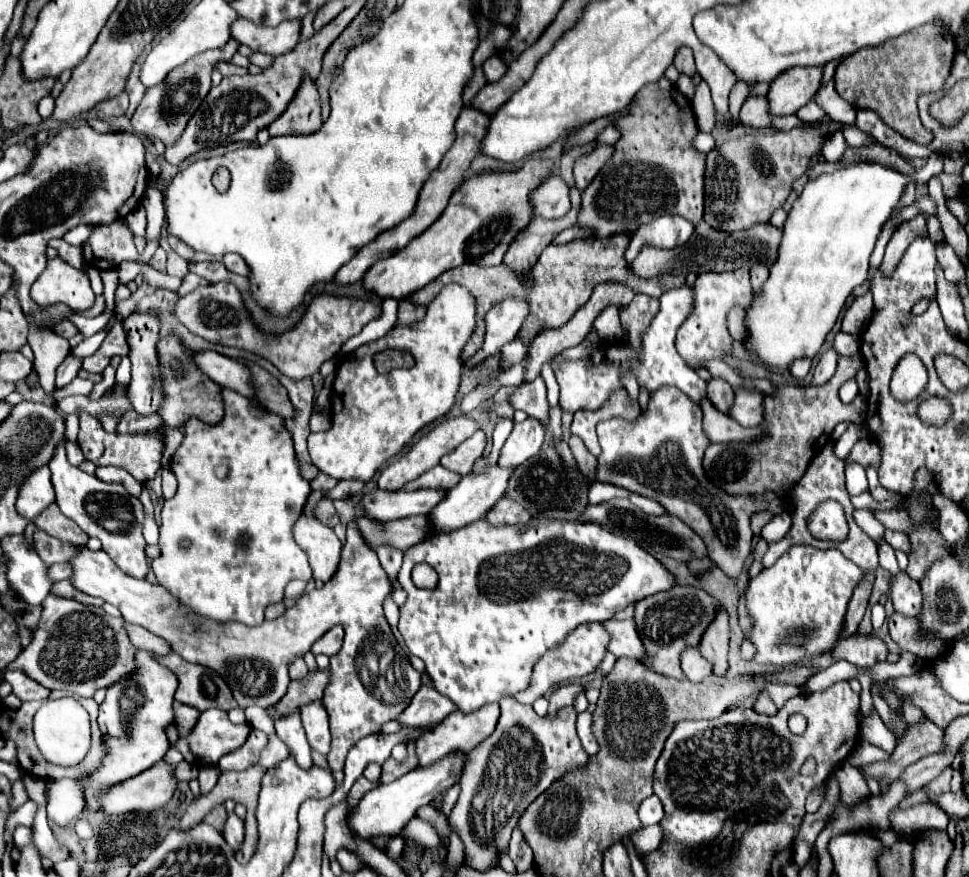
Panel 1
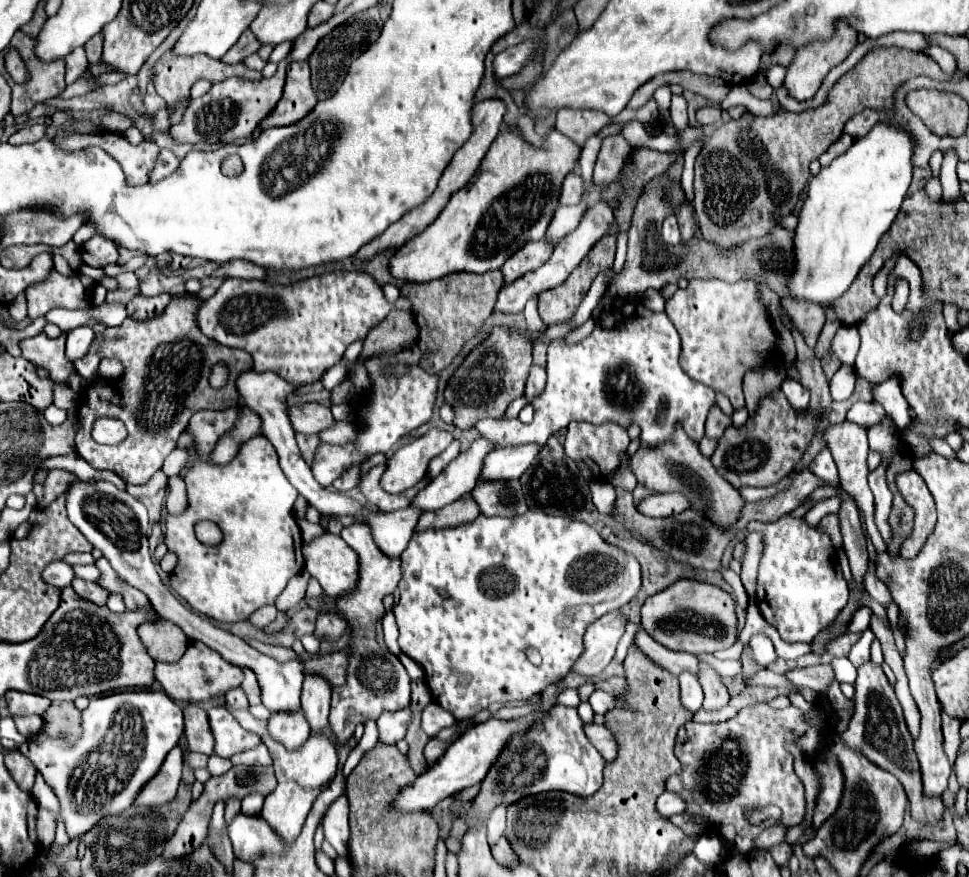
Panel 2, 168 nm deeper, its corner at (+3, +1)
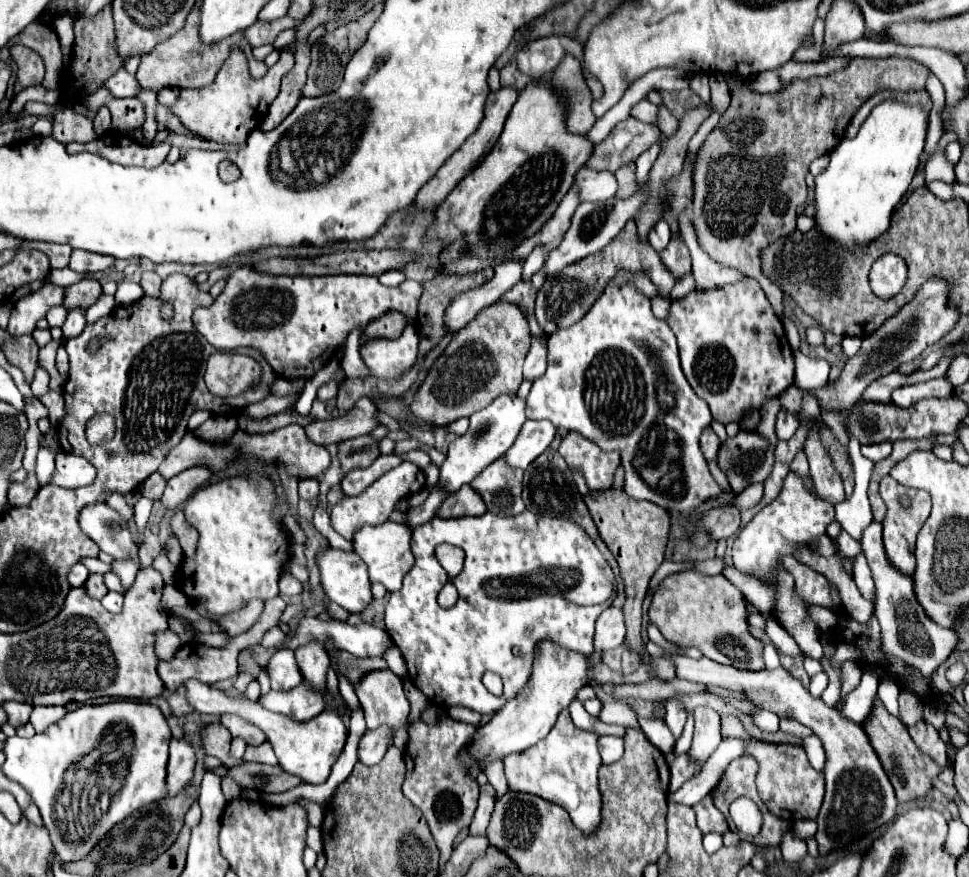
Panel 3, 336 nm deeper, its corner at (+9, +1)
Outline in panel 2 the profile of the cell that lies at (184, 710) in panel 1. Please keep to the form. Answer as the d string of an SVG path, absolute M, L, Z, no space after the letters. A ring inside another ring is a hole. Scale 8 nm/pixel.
M188 706L184 710L184 724L186 724L184 734L188 738L190 750L212 756L214 754L214 736L210 730L208 714L198 706Z

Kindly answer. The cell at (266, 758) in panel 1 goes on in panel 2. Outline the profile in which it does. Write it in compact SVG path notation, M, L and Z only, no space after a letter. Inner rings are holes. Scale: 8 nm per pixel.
M302 710L298 712L276 712L271 714L268 721L268 732L274 740L284 742L288 750L294 750L306 742L310 736L310 724L304 718Z

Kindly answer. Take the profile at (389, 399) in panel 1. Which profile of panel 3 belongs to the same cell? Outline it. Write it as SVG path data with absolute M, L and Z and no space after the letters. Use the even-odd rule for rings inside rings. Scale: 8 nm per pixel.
M302 478L300 480L300 488L298 488L298 494L306 500L310 498L316 498L318 496L318 490L320 490L320 482L318 478Z

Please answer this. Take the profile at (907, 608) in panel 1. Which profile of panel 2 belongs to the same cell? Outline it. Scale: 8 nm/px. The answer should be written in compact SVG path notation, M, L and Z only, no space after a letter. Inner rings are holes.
M842 422L842 424L830 424L822 430L822 438L828 446L828 450L832 452L832 458L836 462L836 468L838 468L838 476L840 476L840 488L844 492L848 492L858 508L864 512L864 524L869 533L870 539L877 552L886 552L887 545L881 537L880 532L874 523L874 496L868 488L868 464L866 464L866 456L868 456L868 438L866 438L866 428L858 426L858 424L852 424L852 422Z

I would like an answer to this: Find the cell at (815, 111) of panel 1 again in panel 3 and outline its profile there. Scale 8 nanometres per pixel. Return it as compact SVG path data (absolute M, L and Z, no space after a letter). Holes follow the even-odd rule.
M695 75L691 80L690 87L696 94L698 94L699 98L704 100L704 103L709 103L711 99L711 93L708 75Z

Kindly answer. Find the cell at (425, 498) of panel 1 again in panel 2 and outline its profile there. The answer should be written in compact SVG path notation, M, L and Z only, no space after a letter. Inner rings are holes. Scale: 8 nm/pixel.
M478 438L470 444L470 448L466 452L460 452L458 458L454 458L434 480L430 480L430 484L418 492L418 496L414 498L412 506L420 506L422 510L440 510L456 500L460 500L464 494L472 492L472 488L476 486L478 482L478 476L482 472L482 466L484 466L484 458L494 450L494 444L488 440L488 438Z

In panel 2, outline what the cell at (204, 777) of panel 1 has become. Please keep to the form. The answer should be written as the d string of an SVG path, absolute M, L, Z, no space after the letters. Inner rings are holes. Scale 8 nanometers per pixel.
M212 756L210 762L208 762L208 770L212 776L220 776L224 772L228 772L232 768L232 762L228 758L218 758L218 756Z

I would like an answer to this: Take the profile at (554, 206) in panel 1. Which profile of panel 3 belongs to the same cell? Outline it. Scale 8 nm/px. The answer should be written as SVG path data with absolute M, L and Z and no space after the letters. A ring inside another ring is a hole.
M586 166L576 172L574 184L580 186L580 202L598 202L614 198L618 188L612 172L596 172Z

